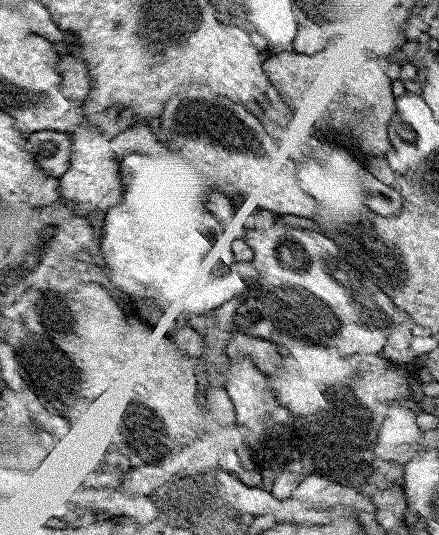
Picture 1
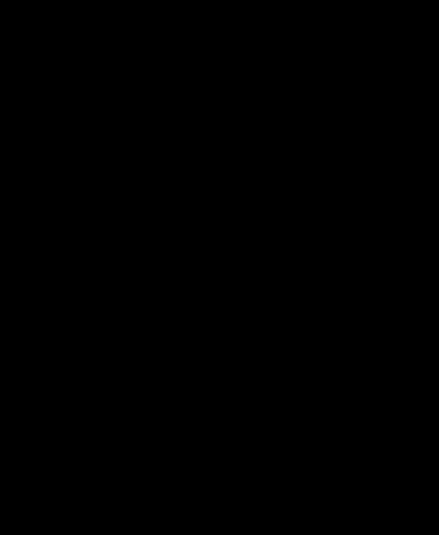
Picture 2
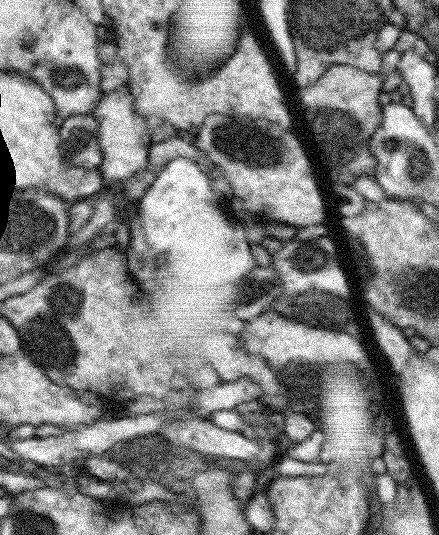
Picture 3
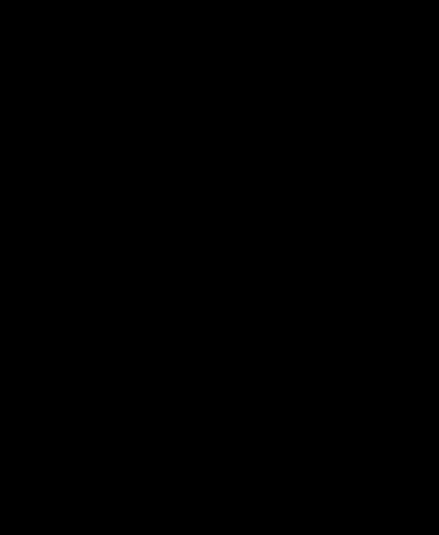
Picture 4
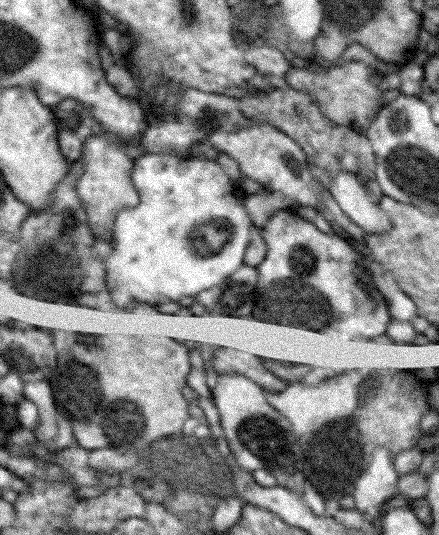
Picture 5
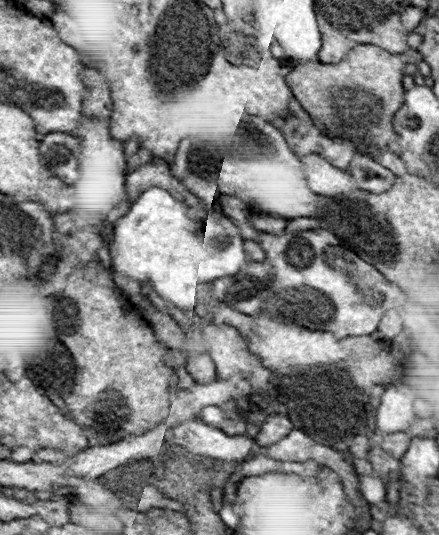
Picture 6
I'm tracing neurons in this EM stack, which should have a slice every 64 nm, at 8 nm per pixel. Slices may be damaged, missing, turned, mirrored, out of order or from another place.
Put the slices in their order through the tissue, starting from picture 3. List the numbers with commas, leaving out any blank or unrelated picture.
3, 6, 1, 5

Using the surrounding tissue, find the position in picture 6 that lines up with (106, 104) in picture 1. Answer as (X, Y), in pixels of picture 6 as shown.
(128, 131)

